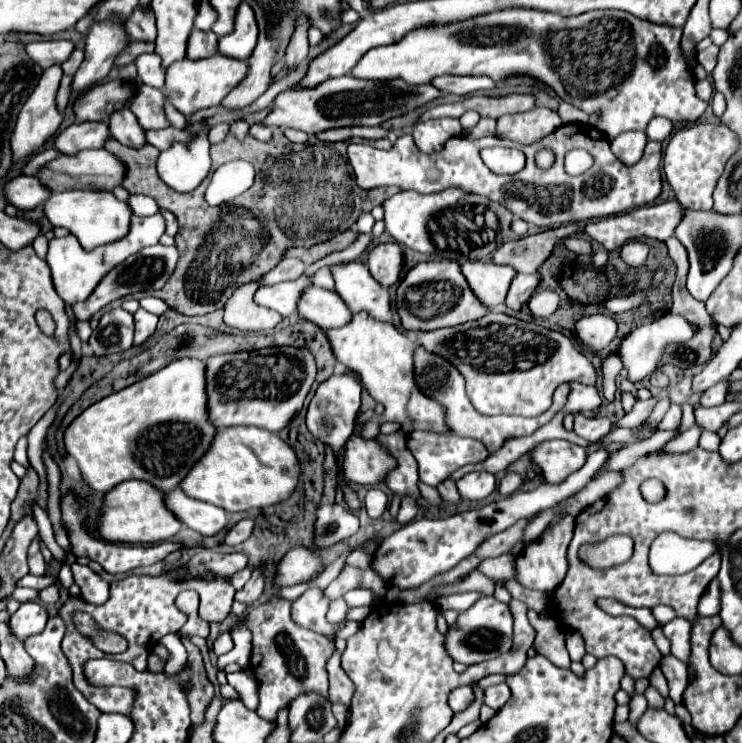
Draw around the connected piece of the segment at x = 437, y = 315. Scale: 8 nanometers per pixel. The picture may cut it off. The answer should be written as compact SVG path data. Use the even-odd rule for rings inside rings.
M422 262L414 266L396 292L396 308L406 330L436 330L442 326L458 326L482 318L488 308L470 292L458 262Z

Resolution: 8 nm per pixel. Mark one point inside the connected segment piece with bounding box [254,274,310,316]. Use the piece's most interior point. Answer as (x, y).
(283, 297)

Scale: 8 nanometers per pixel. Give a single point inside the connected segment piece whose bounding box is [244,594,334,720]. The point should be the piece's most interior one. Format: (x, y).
(287, 659)

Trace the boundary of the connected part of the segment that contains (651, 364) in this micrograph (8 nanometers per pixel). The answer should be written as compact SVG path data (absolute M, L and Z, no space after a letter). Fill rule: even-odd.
M666 314L646 326L640 326L636 328L624 342L622 342L622 348L618 352L624 368L628 370L628 376L632 382L640 382L642 378L650 376L652 372L656 372L660 368L660 360L662 360L662 352L666 352L666 344L674 344L674 342L686 342L690 340L694 328L692 324L684 318L684 316L678 316L678 314Z

